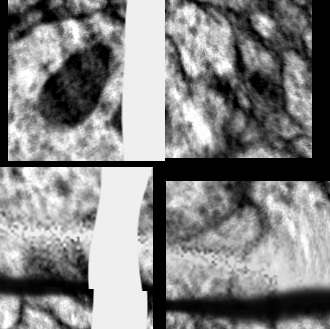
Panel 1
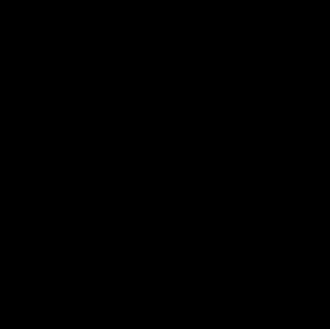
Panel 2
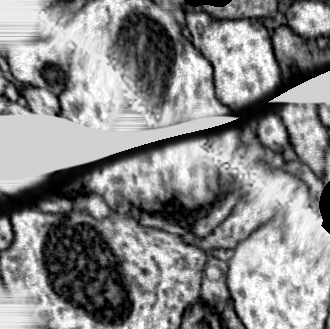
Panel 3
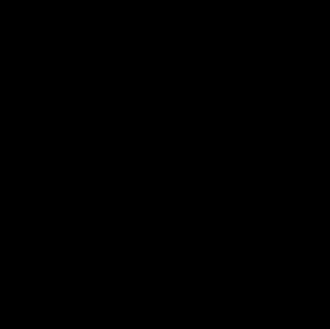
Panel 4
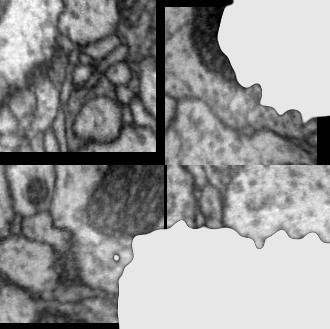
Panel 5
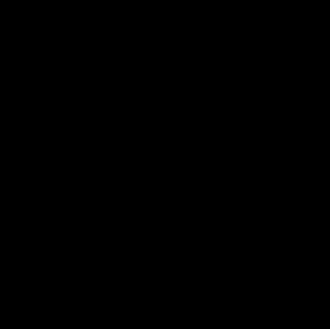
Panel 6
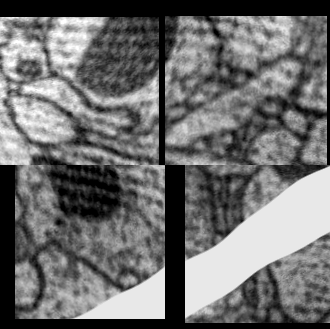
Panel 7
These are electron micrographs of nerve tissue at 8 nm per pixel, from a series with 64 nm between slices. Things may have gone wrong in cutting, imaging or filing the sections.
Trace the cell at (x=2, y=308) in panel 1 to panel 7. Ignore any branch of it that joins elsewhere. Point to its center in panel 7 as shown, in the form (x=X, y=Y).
(x=21, y=284)

